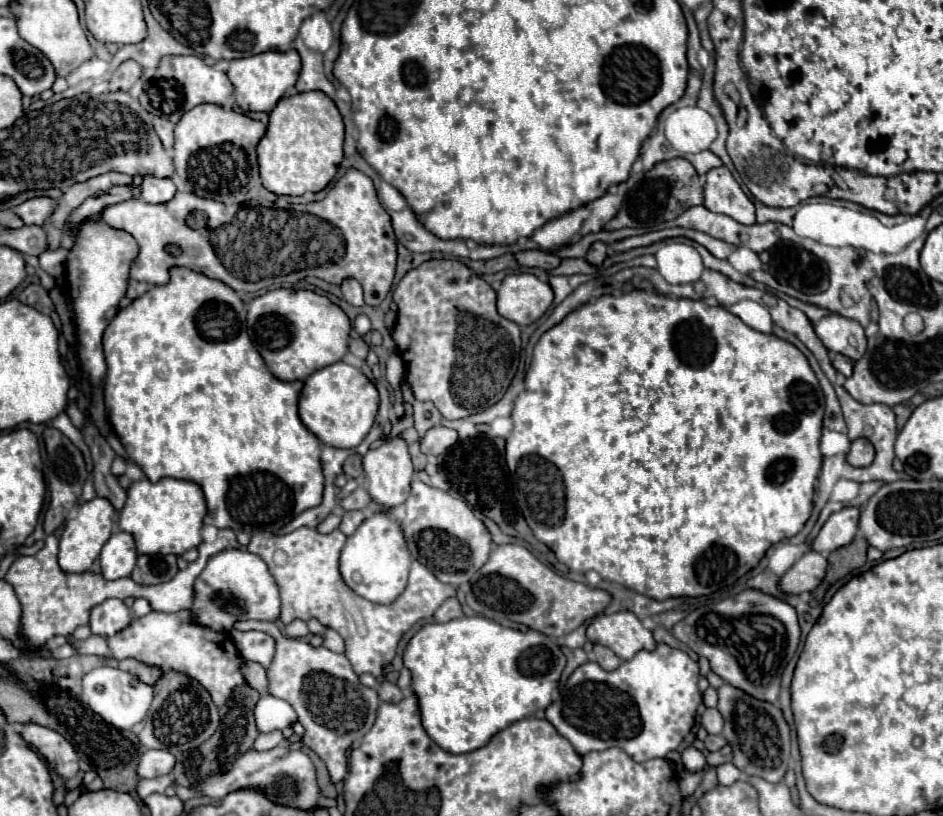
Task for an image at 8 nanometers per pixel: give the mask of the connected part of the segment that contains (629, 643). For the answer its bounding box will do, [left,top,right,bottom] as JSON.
[587,611,655,659]

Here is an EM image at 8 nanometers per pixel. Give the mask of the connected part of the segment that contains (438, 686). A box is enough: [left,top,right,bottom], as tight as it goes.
[403,615,565,753]

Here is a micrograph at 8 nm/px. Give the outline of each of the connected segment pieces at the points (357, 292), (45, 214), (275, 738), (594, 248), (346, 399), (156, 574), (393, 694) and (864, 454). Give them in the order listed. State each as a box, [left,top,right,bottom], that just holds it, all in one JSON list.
[[341,279,365,305],[13,197,57,225],[255,731,283,751],[585,241,607,265],[299,361,379,449],[131,555,177,585],[377,681,403,703],[847,439,875,467]]

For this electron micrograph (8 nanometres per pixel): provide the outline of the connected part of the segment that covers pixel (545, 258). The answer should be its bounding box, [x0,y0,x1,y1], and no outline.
[515,251,561,271]

